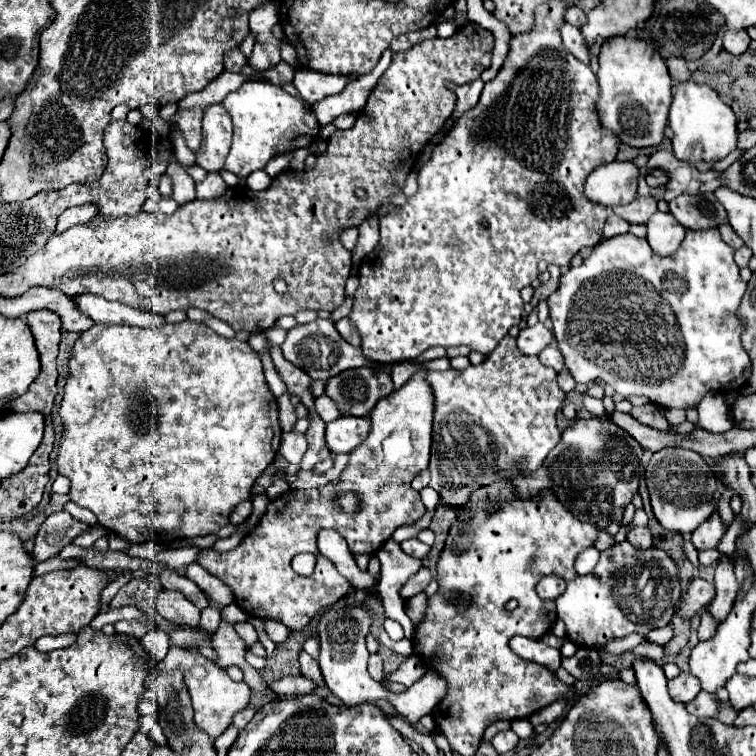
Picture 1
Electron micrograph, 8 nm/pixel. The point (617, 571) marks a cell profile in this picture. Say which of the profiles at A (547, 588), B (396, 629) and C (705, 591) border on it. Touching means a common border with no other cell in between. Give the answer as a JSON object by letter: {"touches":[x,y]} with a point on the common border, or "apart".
{"A":{"touches":[561,593]},"B":"apart","C":{"touches":[679,602]}}

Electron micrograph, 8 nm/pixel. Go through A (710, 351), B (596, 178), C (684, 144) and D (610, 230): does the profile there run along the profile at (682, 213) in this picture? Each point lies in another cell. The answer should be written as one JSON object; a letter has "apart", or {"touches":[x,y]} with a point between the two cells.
{"A":{"touches":[702,229]},"B":"apart","C":"apart","D":"apart"}

